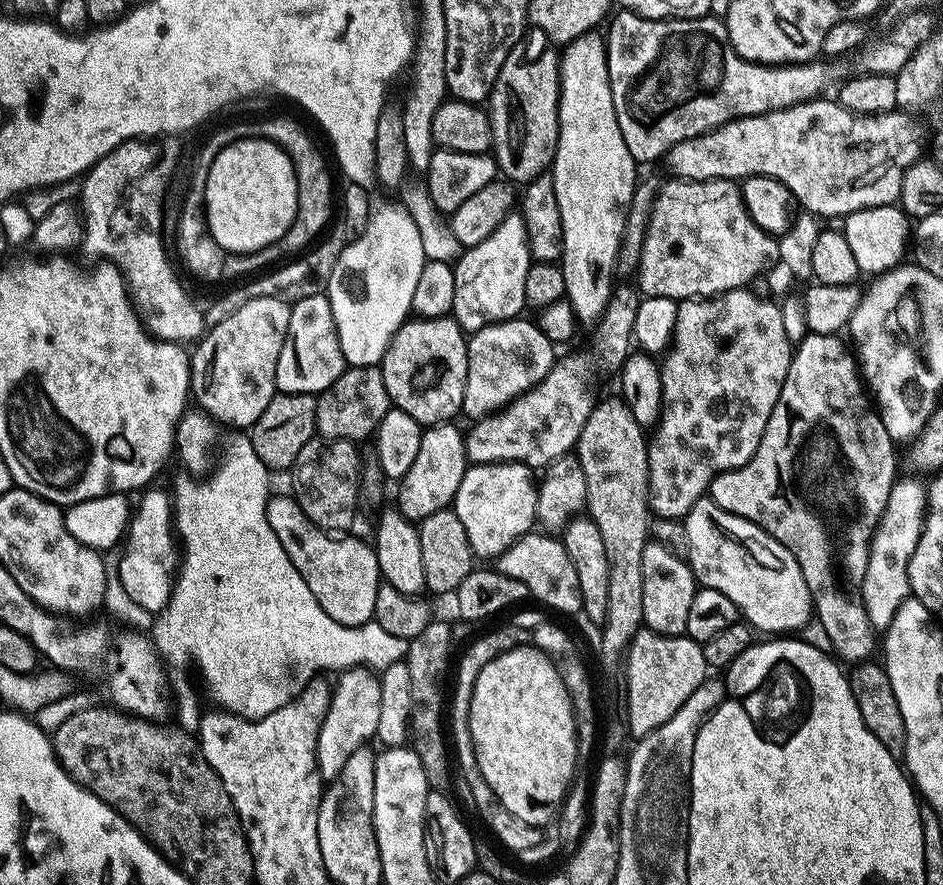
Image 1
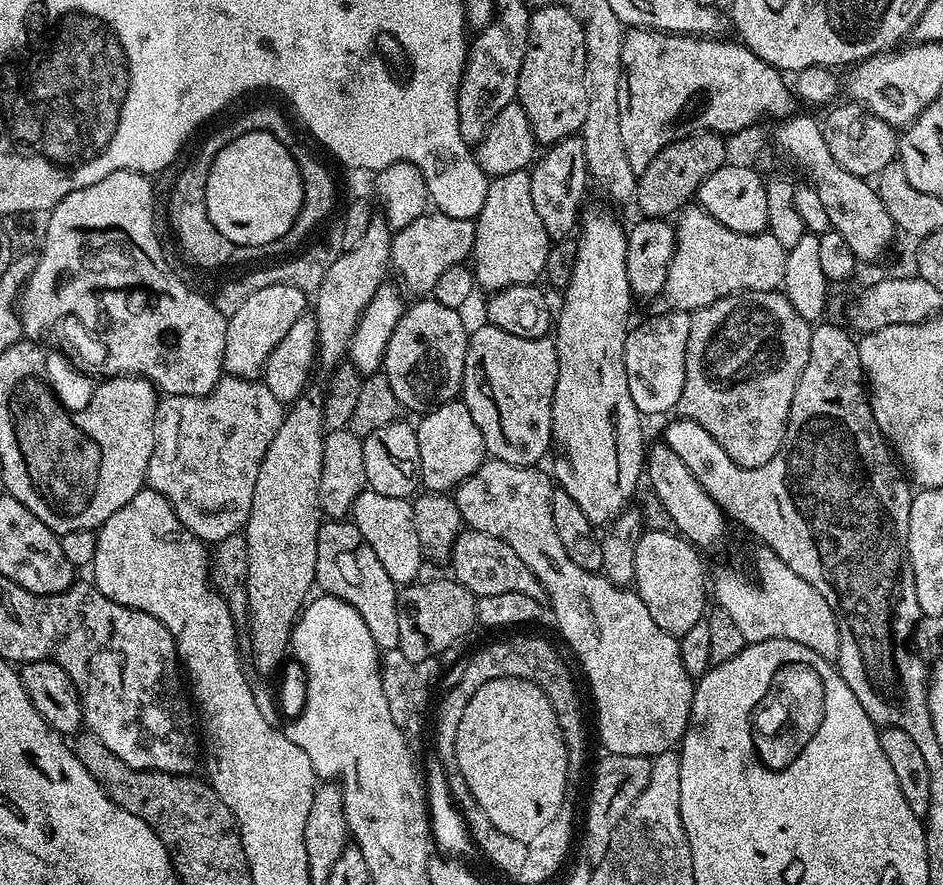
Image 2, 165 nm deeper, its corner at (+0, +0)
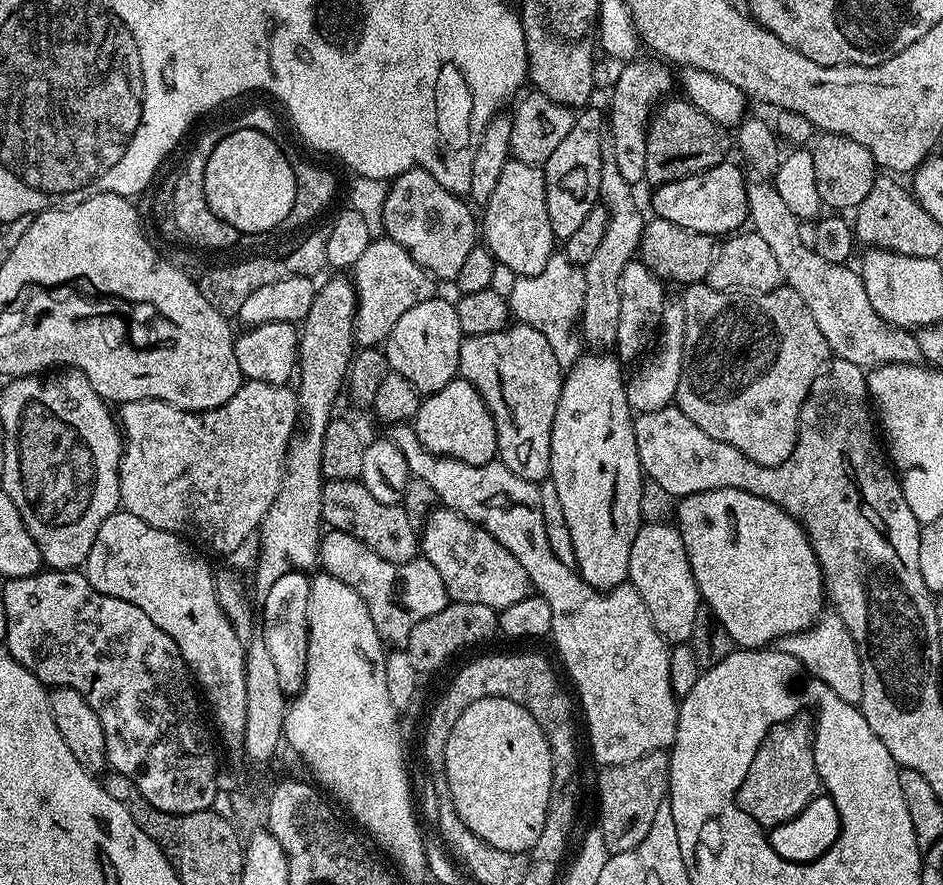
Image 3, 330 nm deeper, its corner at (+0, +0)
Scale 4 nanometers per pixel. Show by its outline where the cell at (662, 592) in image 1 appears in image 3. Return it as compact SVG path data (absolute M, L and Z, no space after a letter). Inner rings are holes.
M641 523L634 546L630 546L627 583L632 584L638 594L642 594L642 602L646 602L646 610L650 610L650 618L662 639L669 645L691 641L694 618L702 601L690 570L690 558L686 558L686 546L679 528L671 523Z

